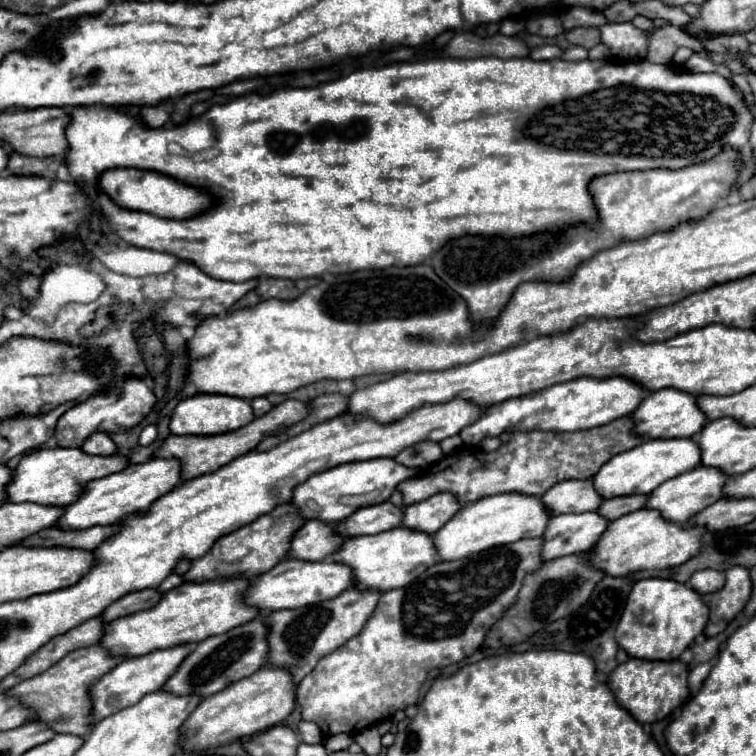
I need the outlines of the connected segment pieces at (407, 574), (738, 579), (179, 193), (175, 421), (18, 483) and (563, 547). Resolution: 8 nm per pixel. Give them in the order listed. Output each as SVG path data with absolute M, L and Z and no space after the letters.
M402 526L374 534L374 536L348 538L344 542L344 546L340 546L340 550L336 550L336 554L332 554L330 558L338 564L350 566L352 578L354 578L352 588L378 590L378 592L408 586L408 582L412 582L412 578L416 578L428 566L438 562L438 554L432 544L432 536L424 534L424 532L408 530Z
M732 566L724 574L726 574L724 588L702 596L704 604L710 608L710 620L704 630L708 638L720 634L728 626L728 622L732 622L742 612L744 604L752 594L750 574L744 566Z
M116 168L116 170L104 172L98 180L98 188L106 192L122 208L142 210L142 212L156 214L162 218L190 218L204 212L214 202L214 198L206 194L204 190L176 182L174 178L168 178L164 174L136 170L136 168Z
M198 394L192 398L182 400L170 420L170 432L176 436L214 436L238 430L254 420L252 406L248 400L234 398L234 396L220 396L220 394Z
M44 448L26 454L14 474L12 480L6 484L6 496L8 502L34 502L42 506L66 506L68 502L74 502L80 496L80 490L96 480L104 478L108 474L114 474L116 470L124 470L128 466L128 458L122 454L112 456L90 456L84 454L80 448Z
M598 512L560 514L548 520L548 530L542 534L542 558L554 560L560 556L580 554L594 546L594 542L606 530L608 520Z

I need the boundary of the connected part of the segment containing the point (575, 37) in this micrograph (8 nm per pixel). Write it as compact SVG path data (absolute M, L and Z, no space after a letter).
M594 26L574 28L574 30L566 32L566 38L568 38L570 44L584 46L584 48L594 48L596 44L600 44L600 30L594 28Z

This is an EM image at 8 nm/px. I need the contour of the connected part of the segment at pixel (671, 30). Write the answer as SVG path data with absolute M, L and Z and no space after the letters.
M666 24L656 28L650 34L650 52L648 52L648 62L658 62L658 64L670 64L676 48L686 46L692 48L694 52L706 52L702 42L698 38L686 36L680 32L676 26Z

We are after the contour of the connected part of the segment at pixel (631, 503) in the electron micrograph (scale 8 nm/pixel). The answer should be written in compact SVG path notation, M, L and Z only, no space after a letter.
M634 494L634 496L618 496L618 498L610 498L610 500L604 500L598 510L600 514L604 514L604 518L608 518L610 522L628 514L628 512L634 512L634 510L640 510L646 502L646 496L644 494Z

